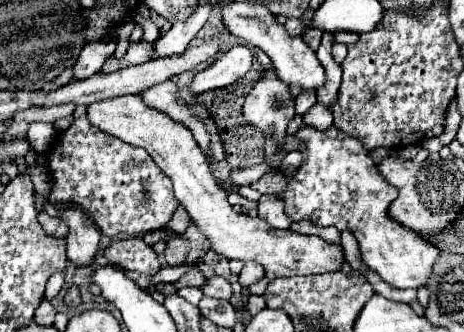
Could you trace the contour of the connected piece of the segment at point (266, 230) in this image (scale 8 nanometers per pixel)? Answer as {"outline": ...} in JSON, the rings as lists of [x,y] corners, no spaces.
{"outline":[[[125,94],[91,102],[87,106],[87,118],[99,130],[117,136],[127,144],[141,146],[149,152],[155,164],[171,178],[175,198],[189,212],[197,230],[209,240],[213,252],[241,262],[253,260],[265,268],[264,278],[248,287],[252,295],[263,295],[269,282],[277,276],[293,276],[293,274],[307,276],[341,268],[345,256],[339,246],[327,244],[319,236],[305,236],[291,230],[277,230],[259,216],[251,218],[249,214],[235,212],[227,202],[227,190],[219,186],[217,180],[213,178],[207,156],[195,142],[191,130],[185,124],[175,122],[167,114],[143,104],[139,96]]]}

